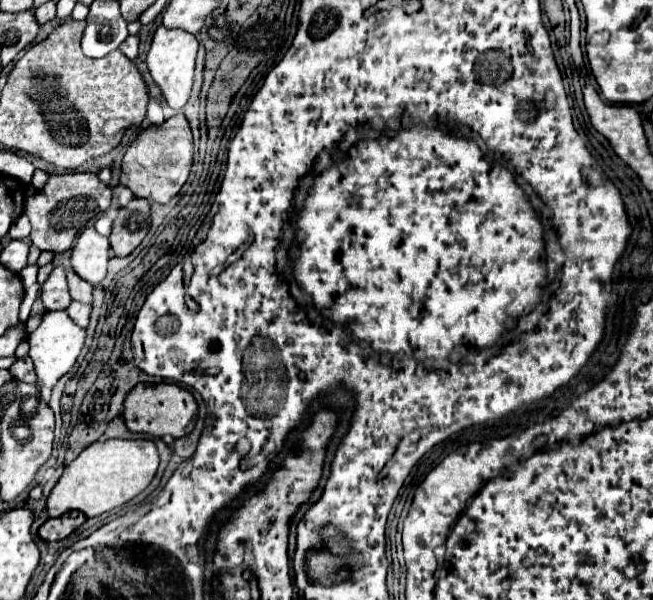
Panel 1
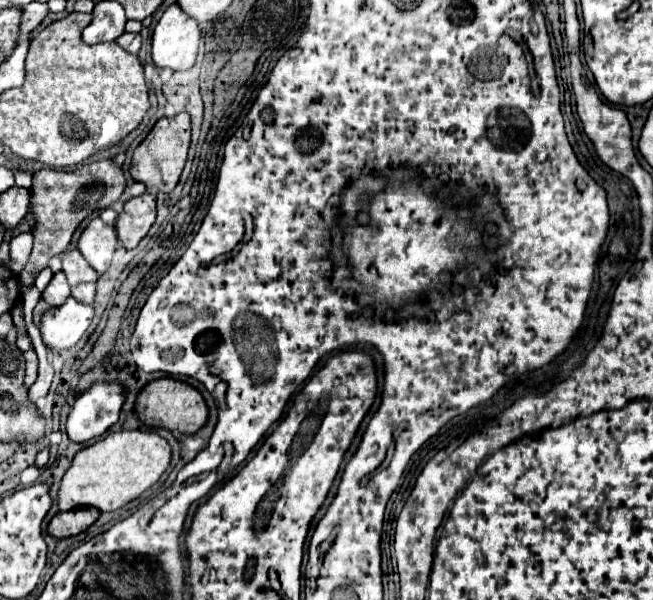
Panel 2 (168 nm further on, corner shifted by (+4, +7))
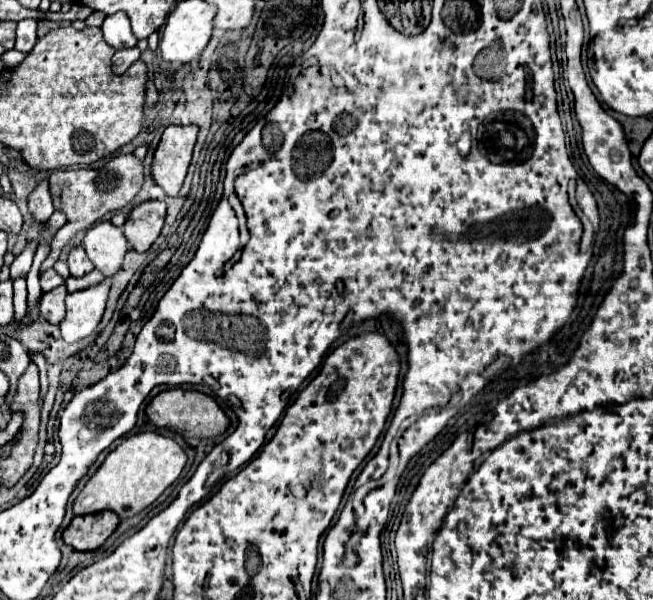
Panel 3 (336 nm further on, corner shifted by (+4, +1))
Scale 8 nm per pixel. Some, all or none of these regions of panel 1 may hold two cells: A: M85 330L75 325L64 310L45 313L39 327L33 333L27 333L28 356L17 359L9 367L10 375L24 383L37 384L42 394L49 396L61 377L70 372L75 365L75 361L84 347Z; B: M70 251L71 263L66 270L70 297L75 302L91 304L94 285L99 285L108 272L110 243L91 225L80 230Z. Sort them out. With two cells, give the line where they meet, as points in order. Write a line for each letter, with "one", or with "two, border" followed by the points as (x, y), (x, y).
A: two, border (28, 356), (33, 365), (36, 383)
B: two, border (68, 267), (81, 277), (93, 285)

